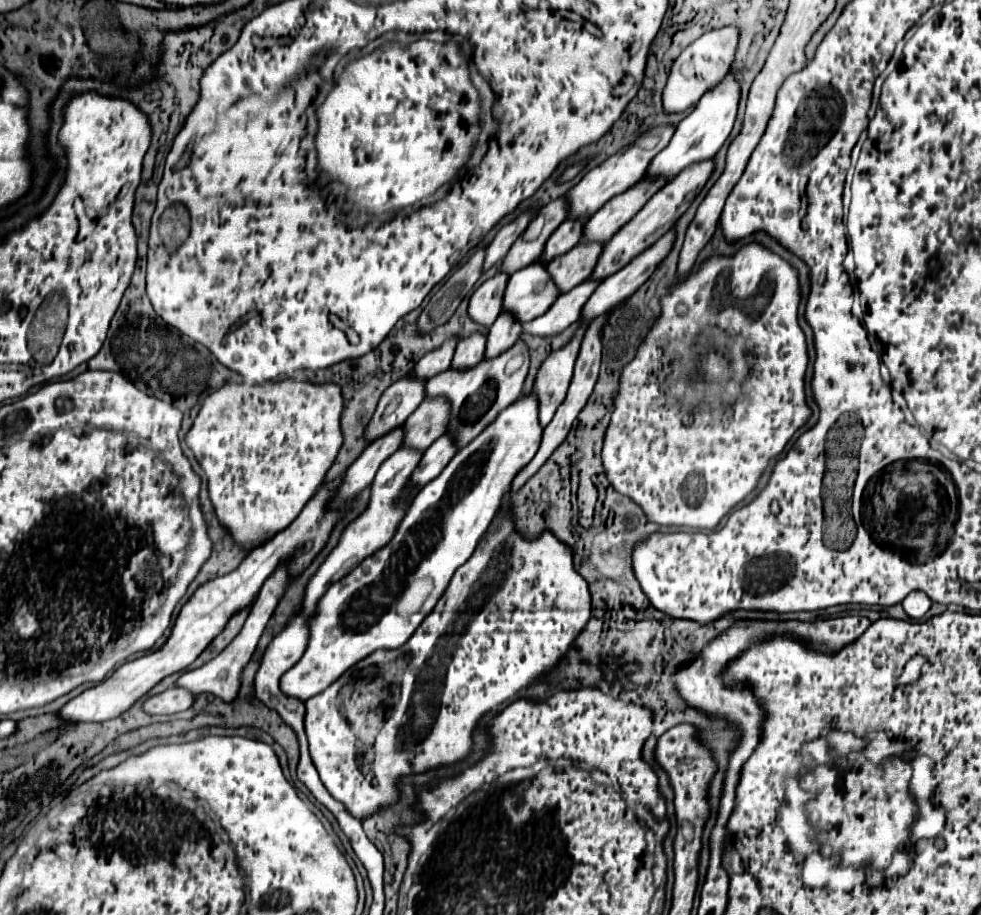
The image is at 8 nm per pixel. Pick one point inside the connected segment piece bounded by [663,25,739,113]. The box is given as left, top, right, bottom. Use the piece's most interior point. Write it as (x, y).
(705, 62)

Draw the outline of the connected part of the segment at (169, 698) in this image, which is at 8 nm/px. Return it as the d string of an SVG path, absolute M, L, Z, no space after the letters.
M171 687L151 699L145 701L145 711L149 711L151 715L173 715L173 713L181 713L187 711L193 703L195 703L195 693L191 693L189 689L179 689L179 687Z

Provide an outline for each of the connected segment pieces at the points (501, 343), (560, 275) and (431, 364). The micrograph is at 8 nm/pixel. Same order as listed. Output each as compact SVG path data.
M501 311L497 321L489 327L485 357L495 357L507 351L519 339L521 331L523 331L521 323L509 311Z
M577 243L569 253L555 257L553 261L547 263L547 271L551 279L555 279L555 285L561 291L569 291L573 285L579 285L585 281L591 273L593 267L597 265L597 259L603 251L603 243Z
M449 337L449 339L445 339L445 343L441 347L425 353L419 359L419 363L413 367L413 375L421 377L421 379L431 379L437 371L449 369L455 347L457 347L457 341L459 341L457 337Z

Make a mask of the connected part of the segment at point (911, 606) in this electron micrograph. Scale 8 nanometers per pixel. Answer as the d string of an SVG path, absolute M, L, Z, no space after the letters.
M913 591L913 595L907 595L903 601L903 609L913 621L921 619L929 611L929 607L931 607L931 599L921 591Z

